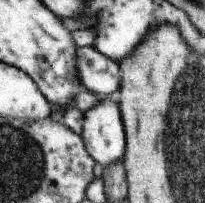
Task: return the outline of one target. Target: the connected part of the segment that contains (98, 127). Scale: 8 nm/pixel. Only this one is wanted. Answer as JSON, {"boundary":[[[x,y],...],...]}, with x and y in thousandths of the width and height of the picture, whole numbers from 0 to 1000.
{"boundary":[[[483,493],[444,542],[405,552],[395,685],[415,744],[493,823],[595,798],[610,709],[576,512]]]}

